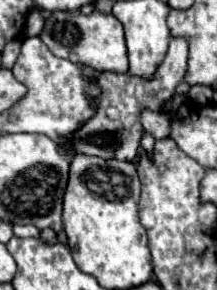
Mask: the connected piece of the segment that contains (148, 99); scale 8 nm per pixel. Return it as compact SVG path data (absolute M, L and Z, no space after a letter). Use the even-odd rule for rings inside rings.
M175 37L169 43L169 51L163 59L163 63L157 65L151 79L143 79L129 73L101 73L95 77L95 83L101 91L101 95L91 103L97 111L93 117L83 121L73 133L67 145L57 145L59 153L63 157L73 155L91 155L101 159L119 159L119 161L139 161L139 149L141 149L141 137L145 133L141 121L141 111L151 109L157 113L163 113L163 105L169 103L175 97L177 85L183 81L185 69L187 69L187 41L183 37ZM107 107L115 107L119 113L107 113Z

